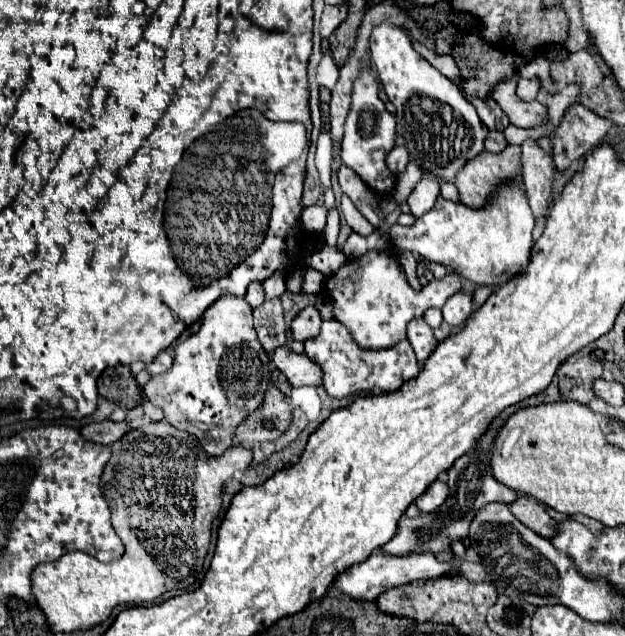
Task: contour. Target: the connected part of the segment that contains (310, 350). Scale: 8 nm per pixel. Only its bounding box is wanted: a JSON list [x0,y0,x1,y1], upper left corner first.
[305,320,419,400]

